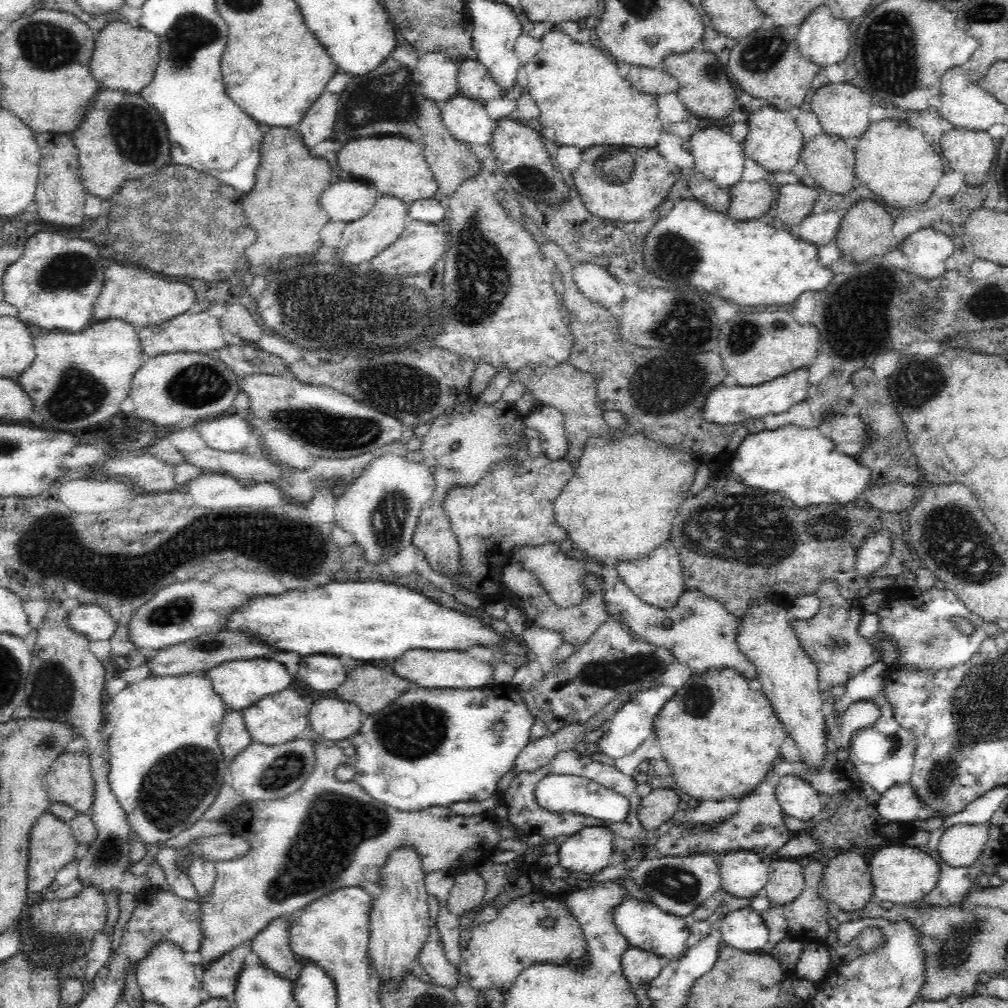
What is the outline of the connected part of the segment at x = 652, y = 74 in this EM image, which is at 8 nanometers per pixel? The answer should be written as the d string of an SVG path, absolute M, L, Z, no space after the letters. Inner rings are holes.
M632 66L625 79L636 88L646 94L662 96L678 90L678 81L664 70L658 70L646 66Z

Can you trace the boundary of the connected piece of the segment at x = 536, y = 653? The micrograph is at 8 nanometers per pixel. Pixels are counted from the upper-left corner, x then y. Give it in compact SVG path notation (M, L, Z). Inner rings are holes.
M527 626L521 635L528 646L533 658L538 660L544 675L552 670L554 664L550 661L550 654L563 643L562 635L555 630L542 627Z

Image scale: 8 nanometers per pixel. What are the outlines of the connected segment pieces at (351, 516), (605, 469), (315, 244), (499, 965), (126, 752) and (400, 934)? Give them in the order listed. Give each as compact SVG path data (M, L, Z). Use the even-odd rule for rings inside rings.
M388 454L370 462L362 474L352 480L336 502L333 520L362 546L366 560L372 564L386 561L402 548L413 544L414 532L422 506L432 498L435 480L430 466L408 462L406 458Z
M624 432L626 436L622 440L614 440L612 444L608 444L609 440L602 436L590 436L586 440L586 446L583 447L582 457L579 459L574 476L570 482L566 484L560 494L555 498L553 504L553 513L556 523L560 528L566 529L567 538L572 540L572 548L574 550L582 550L585 558L597 559L597 562L602 562L604 565L612 565L615 559L638 559L644 555L650 554L652 550L666 539L671 539L671 531L674 523L674 518L677 517L679 506L682 500L689 495L690 486L694 482L694 472L696 472L696 460L694 454L688 452L672 452L670 446L656 442L656 439L650 440L649 437L642 435L642 432Z
M289 127L286 128L271 128L268 132L263 134L263 139L260 147L261 153L261 161L256 169L255 174L255 184L254 188L250 190L250 193L246 193L242 197L242 208L245 212L246 218L248 219L250 227L252 227L256 234L256 240L249 246L248 249L245 250L244 256L248 256L248 263L254 264L254 266L276 266L276 264L280 264L282 260L288 260L288 258L296 258L296 254L315 254L320 247L320 230L322 230L322 226L328 222L329 214L322 210L321 206L318 206L318 202L320 199L320 194L326 190L326 186L330 186L330 165L328 165L328 161L323 159L322 157L315 157L310 155L309 148L304 145L304 141L302 141L302 137L299 136L299 133L296 132L295 129L291 129Z
M542 892L516 898L498 911L495 920L465 928L461 931L459 942L459 980L477 991L495 988L505 993L522 970L538 963L588 968L589 948L577 916L566 908L559 897L550 898ZM545 921L549 921L548 925Z
M205 673L203 675L150 676L149 678L136 680L134 683L128 684L110 700L108 722L112 722L114 726L110 738L106 742L108 750L110 751L110 760L108 760L110 763L108 773L109 785L111 791L116 795L120 806L127 814L127 821L129 822L131 832L134 832L142 842L146 842L146 844L160 844L160 842L166 842L166 840L178 836L180 832L184 832L184 830L188 830L192 824L196 824L196 822L201 819L202 814L204 814L204 812L210 808L212 802L216 800L218 791L224 783L224 775L229 772L219 742L217 741L219 724L223 721L227 713L228 708L226 708L220 696L216 694L210 678L207 677Z
M404 843L392 849L380 871L379 888L384 896L374 900L369 917L369 950L372 966L380 982L392 979L397 983L418 959L430 935L428 892L425 888L425 870L416 847Z

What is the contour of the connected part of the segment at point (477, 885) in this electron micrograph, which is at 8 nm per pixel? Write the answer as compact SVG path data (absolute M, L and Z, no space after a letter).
M462 872L462 874L456 874L454 887L450 890L448 896L448 910L460 919L466 912L470 912L483 904L482 901L485 892L486 886L480 874L476 874L476 872Z

